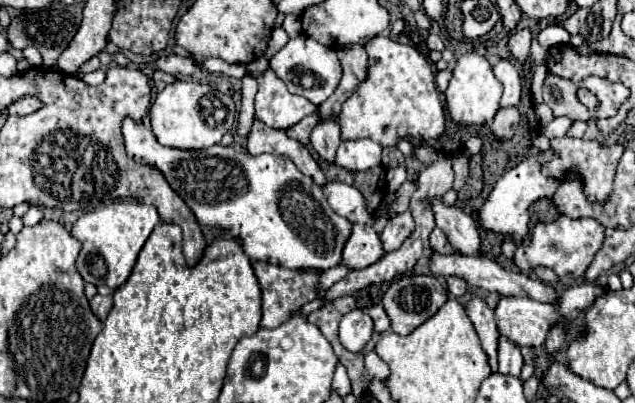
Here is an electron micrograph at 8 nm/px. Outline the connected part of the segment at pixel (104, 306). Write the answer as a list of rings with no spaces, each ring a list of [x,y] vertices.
[[[95,295],[95,297],[89,301],[89,305],[91,305],[91,311],[95,313],[95,317],[97,317],[99,321],[103,321],[103,319],[109,315],[111,307],[113,307],[113,297],[111,297],[111,295]]]

